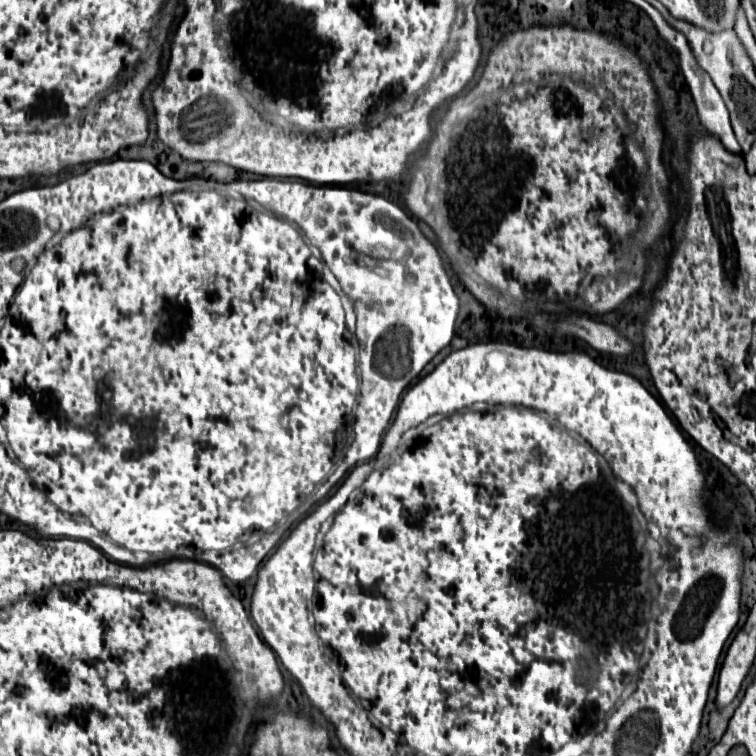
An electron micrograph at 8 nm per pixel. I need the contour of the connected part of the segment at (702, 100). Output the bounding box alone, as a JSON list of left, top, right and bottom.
[684,60,740,154]

